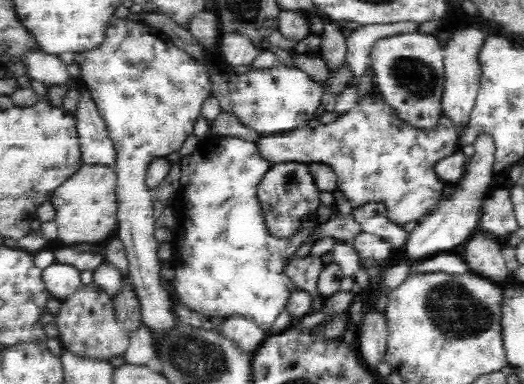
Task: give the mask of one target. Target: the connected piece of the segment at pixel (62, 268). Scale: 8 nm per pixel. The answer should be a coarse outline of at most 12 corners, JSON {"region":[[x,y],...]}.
{"region":[[64,261],[41,269],[50,295],[61,300],[81,284],[80,269]]}

